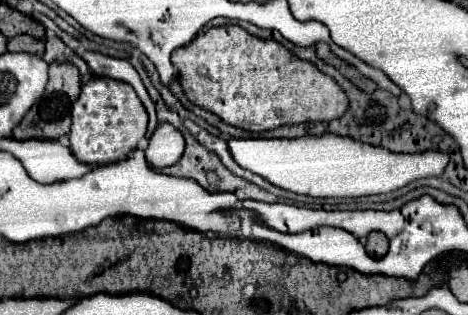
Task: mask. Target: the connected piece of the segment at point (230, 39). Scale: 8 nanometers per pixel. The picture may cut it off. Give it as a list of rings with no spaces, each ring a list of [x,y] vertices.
[[[239,25],[213,27],[205,33],[199,33],[189,45],[173,51],[171,63],[177,69],[177,77],[183,87],[183,93],[193,105],[207,109],[215,113],[221,121],[233,127],[241,127],[245,131],[261,133],[261,131],[273,131],[281,125],[333,121],[339,119],[349,105],[347,95],[335,83],[335,79],[323,75],[313,63],[297,59],[281,43],[253,37]]]

